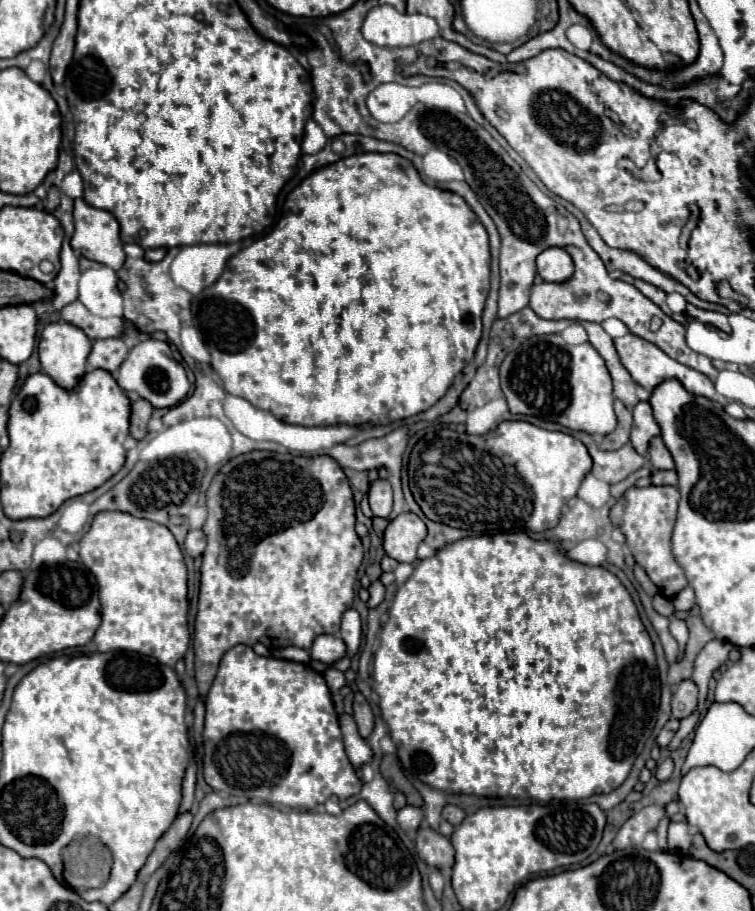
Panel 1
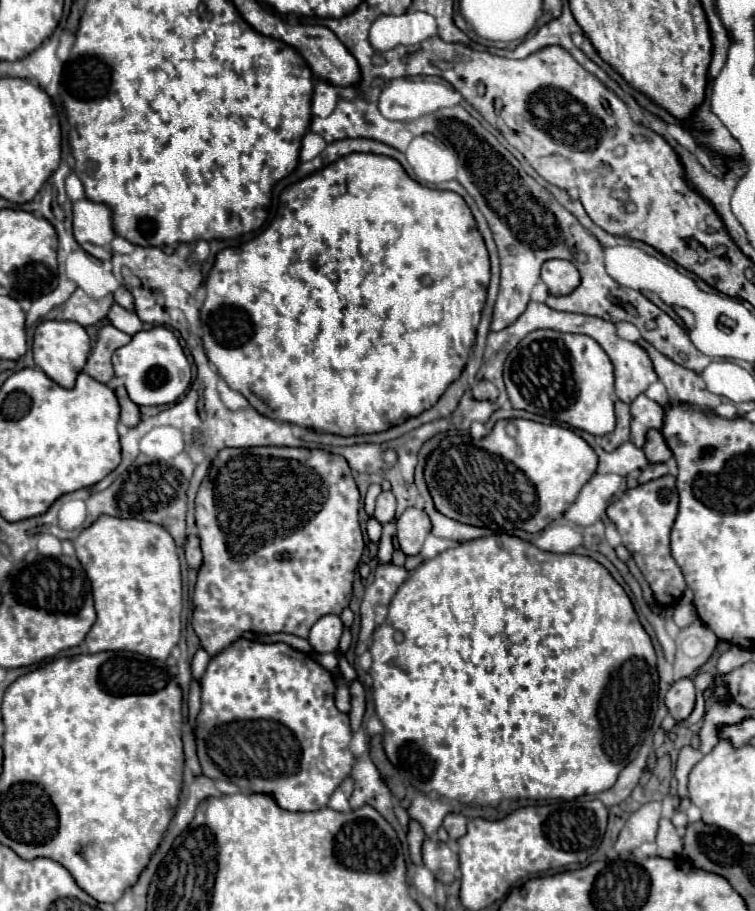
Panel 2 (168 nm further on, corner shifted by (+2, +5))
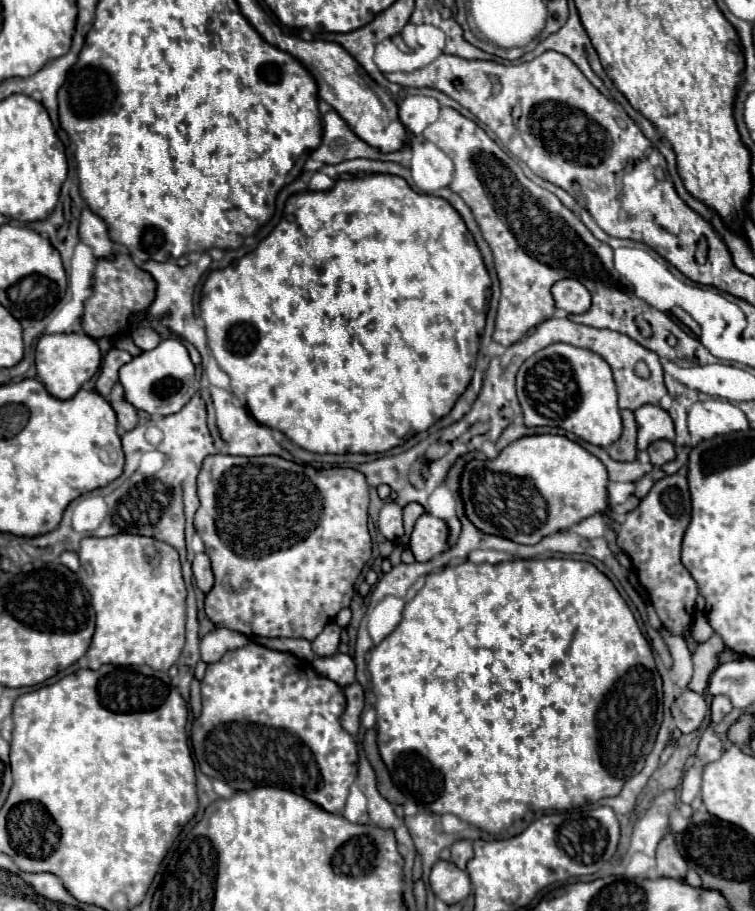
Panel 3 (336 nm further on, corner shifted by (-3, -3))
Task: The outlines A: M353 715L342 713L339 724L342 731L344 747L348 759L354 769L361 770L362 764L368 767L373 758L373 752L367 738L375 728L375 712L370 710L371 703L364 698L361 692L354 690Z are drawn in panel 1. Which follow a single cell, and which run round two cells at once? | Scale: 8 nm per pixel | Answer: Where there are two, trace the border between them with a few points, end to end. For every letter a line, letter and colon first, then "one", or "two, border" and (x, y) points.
A: two, border (353, 715), (352, 718), (356, 724), (356, 730), (366, 739)

